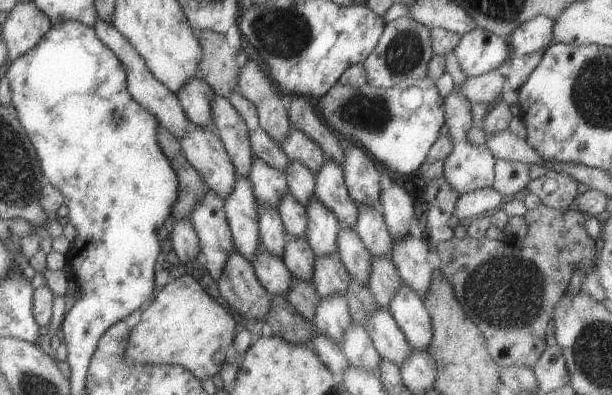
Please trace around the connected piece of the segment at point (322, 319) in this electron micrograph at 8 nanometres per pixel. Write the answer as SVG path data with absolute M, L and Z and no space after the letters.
M334 294L319 298L312 323L316 331L339 344L342 332L351 322L347 300L343 295Z

